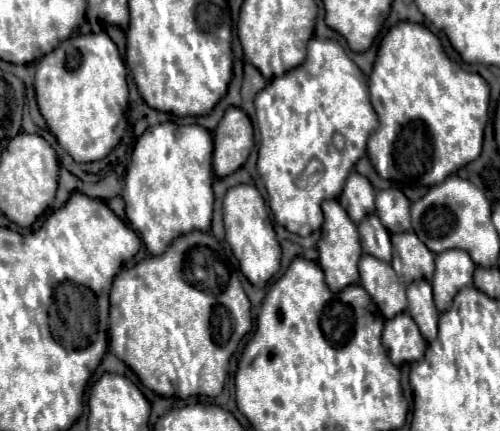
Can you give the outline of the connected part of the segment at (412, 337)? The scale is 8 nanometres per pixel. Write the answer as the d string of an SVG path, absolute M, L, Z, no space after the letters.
M402 312L396 318L386 320L382 332L382 344L396 366L404 362L422 360L428 346L428 342L422 338L416 322L408 312Z

